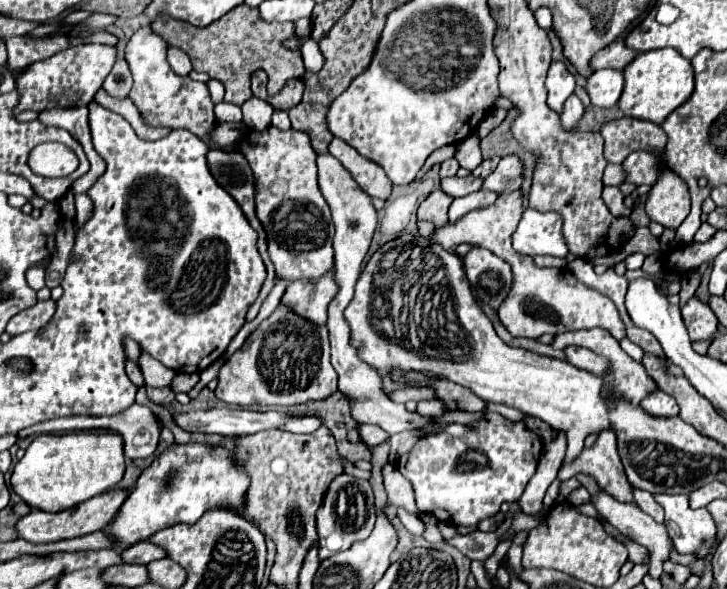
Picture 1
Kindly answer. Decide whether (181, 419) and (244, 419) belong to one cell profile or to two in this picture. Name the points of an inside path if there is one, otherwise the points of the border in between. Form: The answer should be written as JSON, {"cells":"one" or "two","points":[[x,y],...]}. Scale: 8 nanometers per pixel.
{"cells":"one","points":[[213,417]]}

